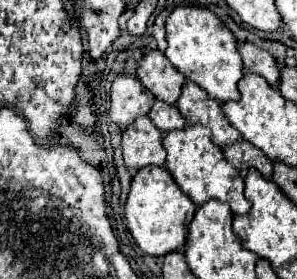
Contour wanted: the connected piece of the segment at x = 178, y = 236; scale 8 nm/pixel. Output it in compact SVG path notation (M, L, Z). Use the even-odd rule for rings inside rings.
M144 166L136 172L136 176L132 178L132 184L130 184L130 192L128 192L128 198L126 198L126 206L124 206L124 218L126 218L126 224L128 224L128 230L130 234L134 236L138 248L150 256L164 256L166 252L170 250L178 250L184 240L186 240L186 228L190 224L190 220L194 218L194 212L196 212L196 204L178 188L178 184L174 182L174 178L170 176L170 172L166 172L164 168L160 166Z

